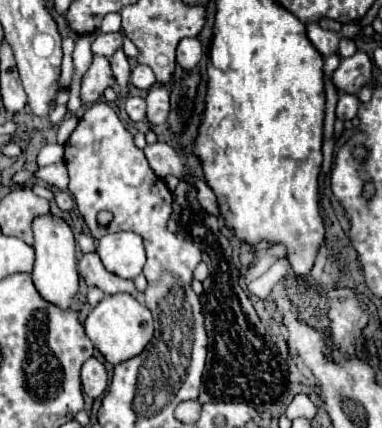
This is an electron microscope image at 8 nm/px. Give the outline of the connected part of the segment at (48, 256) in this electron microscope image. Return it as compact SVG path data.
M40 216L34 220L34 268L30 272L32 282L46 298L46 302L58 306L60 310L68 310L74 304L74 298L78 294L78 270L76 270L76 242L72 236L72 230L64 220L58 216Z

